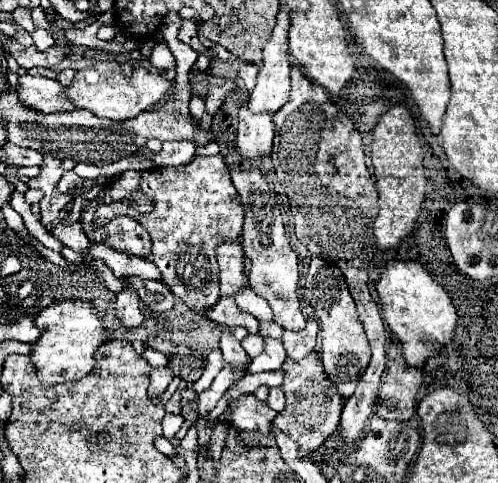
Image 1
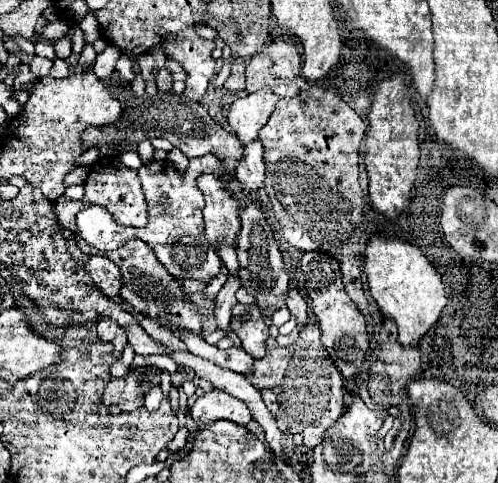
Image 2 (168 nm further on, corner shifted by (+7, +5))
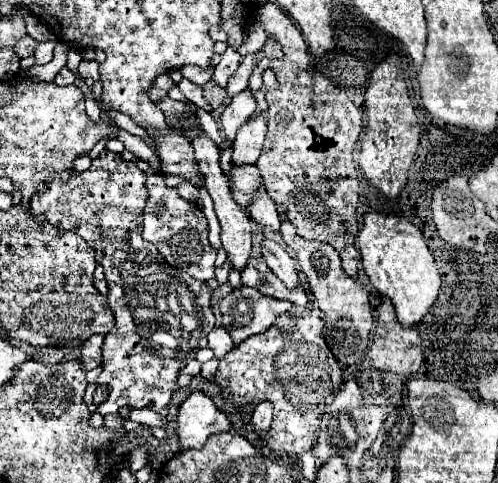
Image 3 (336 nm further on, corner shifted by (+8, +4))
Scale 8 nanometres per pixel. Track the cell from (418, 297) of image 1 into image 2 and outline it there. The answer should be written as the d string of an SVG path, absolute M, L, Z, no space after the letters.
M373 235L365 249L365 275L381 313L397 323L401 345L417 343L431 329L431 325L435 325L447 303L439 273L425 253L409 241Z

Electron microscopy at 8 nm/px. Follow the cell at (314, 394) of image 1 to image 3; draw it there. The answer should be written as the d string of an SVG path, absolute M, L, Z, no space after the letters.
M294 306L290 314L296 316L296 326L292 330L280 332L272 326L264 334L244 340L220 360L216 380L224 390L224 398L234 406L242 406L244 412L248 412L248 406L254 408L262 400L272 400L274 420L268 430L268 448L302 454L310 450L318 438L320 420L340 390L342 370L322 338L322 310L314 308L306 312Z

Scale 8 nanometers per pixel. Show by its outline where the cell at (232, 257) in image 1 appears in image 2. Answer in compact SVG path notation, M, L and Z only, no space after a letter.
M201 173L201 177L197 177L197 187L205 197L203 217L207 239L211 241L213 247L217 247L219 241L235 245L237 233L241 229L239 203L211 173Z

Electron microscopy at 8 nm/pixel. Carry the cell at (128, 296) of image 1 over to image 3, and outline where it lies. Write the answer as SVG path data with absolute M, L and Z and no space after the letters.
M94 334L94 336L90 336L84 342L80 360L84 362L84 368L86 370L92 370L92 368L96 368L102 362L102 342L104 342L104 336L102 334Z

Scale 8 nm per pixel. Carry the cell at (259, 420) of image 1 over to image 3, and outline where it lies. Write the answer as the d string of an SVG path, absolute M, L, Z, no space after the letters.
M192 392L180 406L178 410L178 436L180 436L180 444L182 448L200 448L206 438L210 434L218 434L218 432L230 432L232 430L232 422L230 416L222 410L218 410L218 406L212 402L212 398L204 392Z

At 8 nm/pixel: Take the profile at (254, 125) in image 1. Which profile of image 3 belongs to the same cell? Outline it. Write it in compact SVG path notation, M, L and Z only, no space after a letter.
M262 186L260 190L256 190L256 194L250 200L248 206L248 214L252 220L256 220L260 226L266 226L270 230L280 230L280 216L276 210L276 204L268 198L266 188Z

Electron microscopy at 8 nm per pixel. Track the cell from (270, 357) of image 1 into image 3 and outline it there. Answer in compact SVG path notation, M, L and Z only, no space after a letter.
M242 286L222 300L222 326L230 332L234 344L238 346L246 338L266 332L274 324L276 316L290 311L293 306L288 300L264 298L258 290Z

